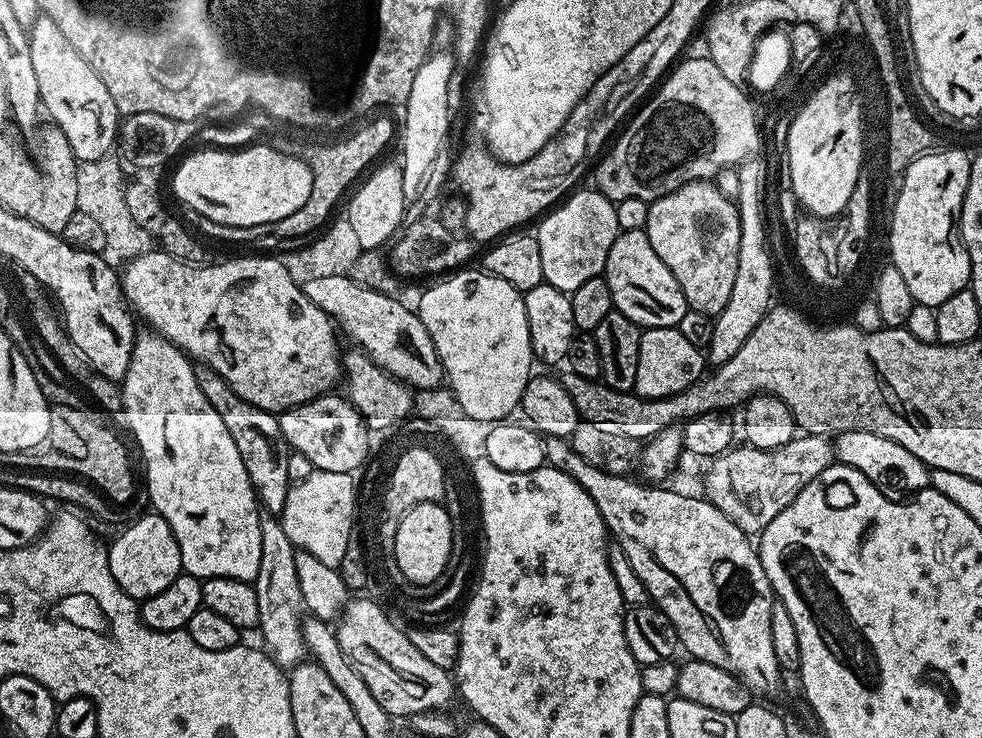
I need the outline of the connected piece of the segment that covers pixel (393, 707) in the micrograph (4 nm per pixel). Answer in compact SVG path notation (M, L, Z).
M365 598L366 600L349 599L344 607L343 613L335 625L338 646L342 646L342 654L362 674L362 682L370 686L370 691L374 693L374 698L378 698L382 710L386 710L388 715L393 718L409 718L419 711L444 710L454 700L454 680L450 675L449 669L442 666L434 666L420 651L414 642L410 642L407 631L399 628L390 617L387 616L385 609L381 607L375 599Z

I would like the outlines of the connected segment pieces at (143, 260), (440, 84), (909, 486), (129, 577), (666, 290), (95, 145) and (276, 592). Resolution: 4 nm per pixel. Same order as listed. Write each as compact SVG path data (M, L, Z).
M151 250L133 255L129 260L132 261L125 266L124 272L122 268L122 289L129 309L139 319L141 316L148 323L145 325L150 326L151 331L158 336L164 336L175 348L180 349L185 356L199 362L203 367L213 368L232 387L234 394L238 394L238 398L242 398L267 412L279 414L287 411L288 408L310 402L321 393L331 393L336 388L336 380L338 384L342 376L342 352L341 349L336 349L337 329L334 327L333 321L329 320L327 314L322 310L318 310L318 306L314 306L314 302L310 302L310 298L306 298L303 287L297 284L294 278L286 272L282 262L275 255L236 256L233 260L222 261L221 264L205 262L199 266L193 266L184 264L181 260L175 260L173 256L165 252Z
M439 50L433 51L428 59L418 66L418 74L414 74L414 86L410 86L410 94L403 101L404 133L399 133L400 152L404 160L400 164L402 170L402 188L408 198L415 197L421 177L429 161L433 160L437 151L446 146L448 136L448 119L452 112L448 109L448 83L452 80L452 60Z
M870 430L841 432L834 440L834 456L839 463L866 474L866 478L870 478L870 482L889 498L915 497L930 484L930 469L914 458L910 450L898 446L898 442L890 442L890 438L882 438L882 434L870 434Z
M155 514L138 517L116 541L111 541L108 561L114 582L118 582L124 593L137 602L162 594L162 590L182 574L182 554L178 554L174 530Z
M642 230L621 232L617 236L614 246L610 246L603 278L610 286L613 309L622 313L626 318L630 318L630 322L640 325L641 329L675 328L682 322L682 314L686 314L690 310L686 298L682 294L682 286L678 286L678 278L674 278L674 274L670 274L666 262L662 262L662 258L658 258L658 254L654 254L654 246L650 246L650 238Z
M41 14L28 29L30 55L38 78L38 94L43 111L51 123L70 142L77 161L96 160L109 155L118 140L118 129L122 123L106 90L106 82L98 78L94 66L70 46L66 34L62 34L54 18Z
M261 515L260 525L262 526L262 562L258 565L258 574L254 581L258 594L260 619L258 632L264 635L263 647L274 663L285 670L291 670L306 656L302 623L305 606L302 590L298 588L298 573L294 567L294 558L298 549L290 542L286 530L282 530L279 519L275 515Z

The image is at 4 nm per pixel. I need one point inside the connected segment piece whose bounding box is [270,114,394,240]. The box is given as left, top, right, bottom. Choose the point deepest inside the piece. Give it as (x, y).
(333, 170)

